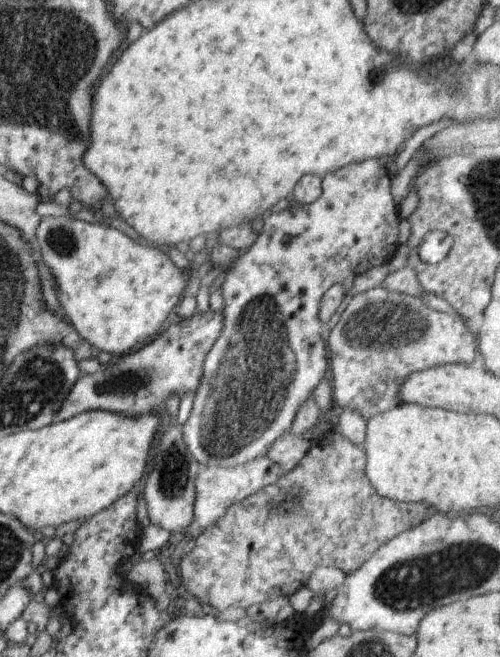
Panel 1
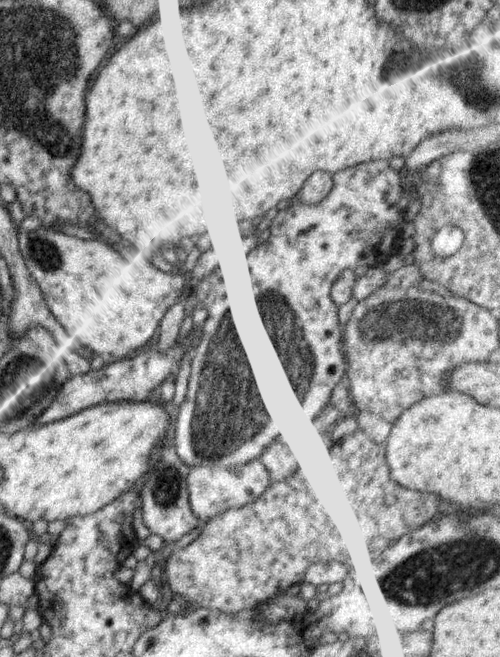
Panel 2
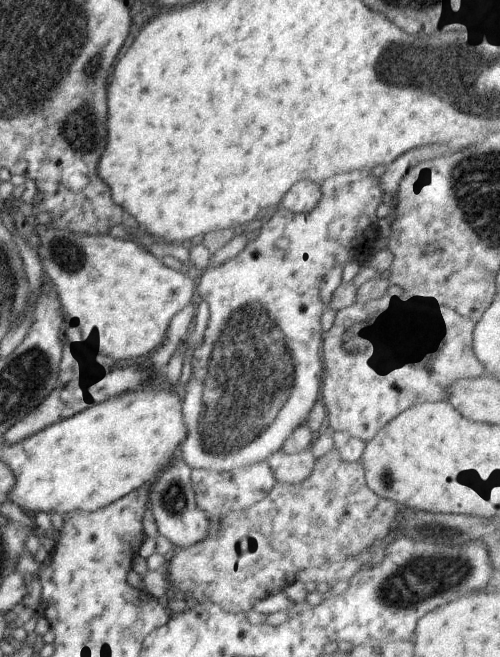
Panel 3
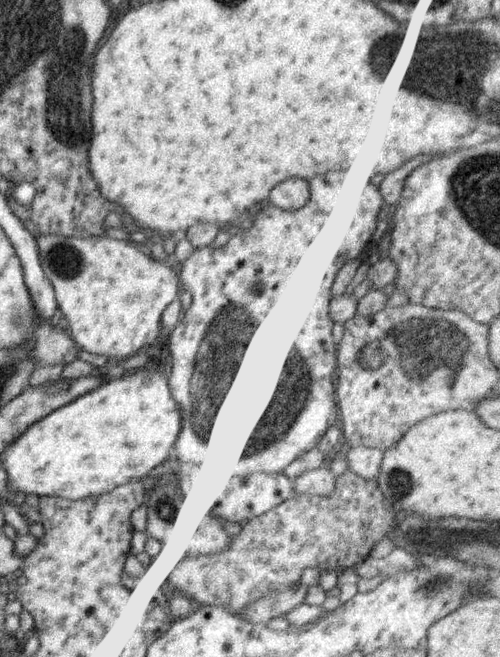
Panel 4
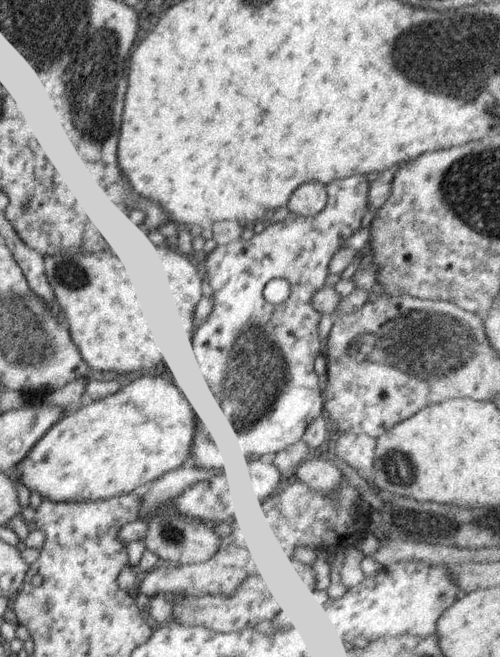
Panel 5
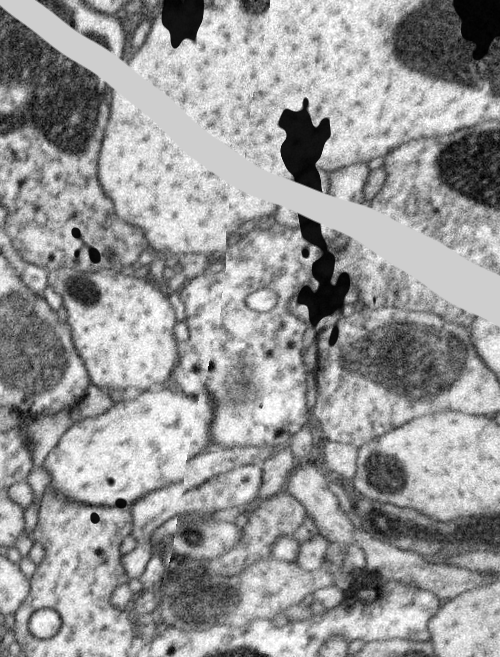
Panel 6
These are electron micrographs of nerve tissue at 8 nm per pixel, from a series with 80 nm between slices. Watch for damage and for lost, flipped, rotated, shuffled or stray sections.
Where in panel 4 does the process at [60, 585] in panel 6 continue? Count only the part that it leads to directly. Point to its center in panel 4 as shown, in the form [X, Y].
[84, 617]

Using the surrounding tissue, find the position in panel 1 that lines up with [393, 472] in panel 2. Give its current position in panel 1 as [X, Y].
[372, 480]

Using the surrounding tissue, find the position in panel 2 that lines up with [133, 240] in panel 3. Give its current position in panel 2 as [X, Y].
[114, 248]

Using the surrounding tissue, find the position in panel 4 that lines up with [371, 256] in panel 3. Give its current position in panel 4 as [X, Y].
[382, 261]

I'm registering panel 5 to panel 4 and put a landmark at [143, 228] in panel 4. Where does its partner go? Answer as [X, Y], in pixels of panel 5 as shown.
[171, 225]

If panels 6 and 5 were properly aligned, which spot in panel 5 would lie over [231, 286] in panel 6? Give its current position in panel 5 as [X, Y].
[250, 276]

